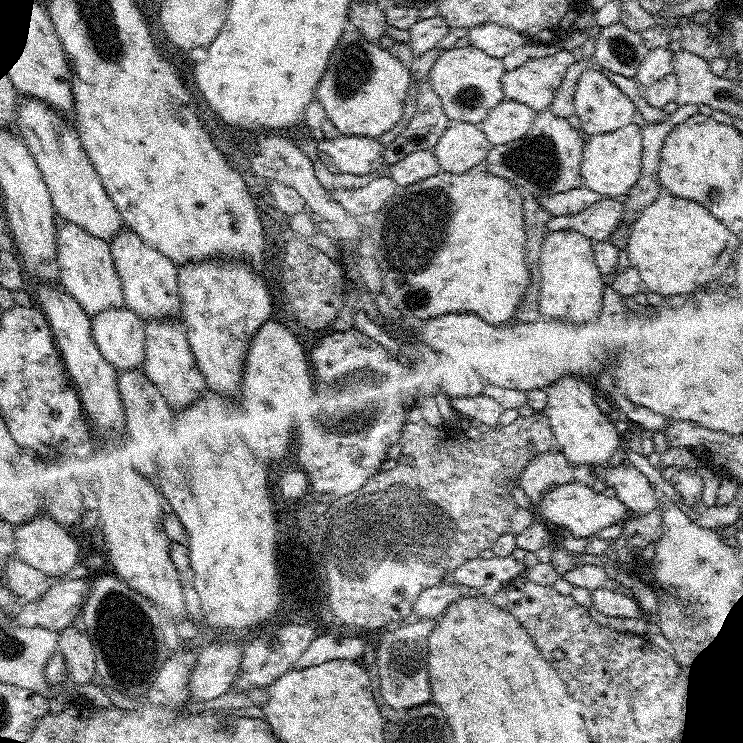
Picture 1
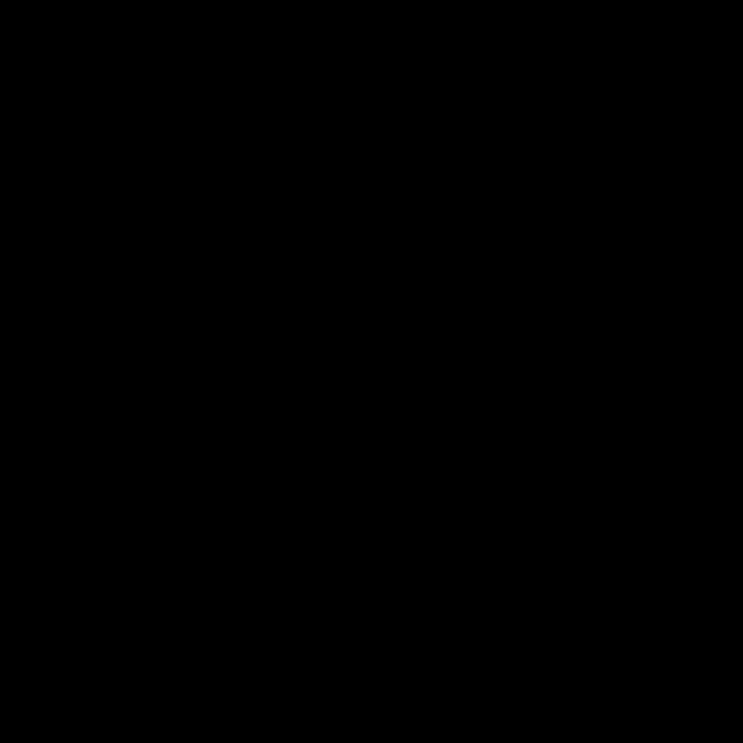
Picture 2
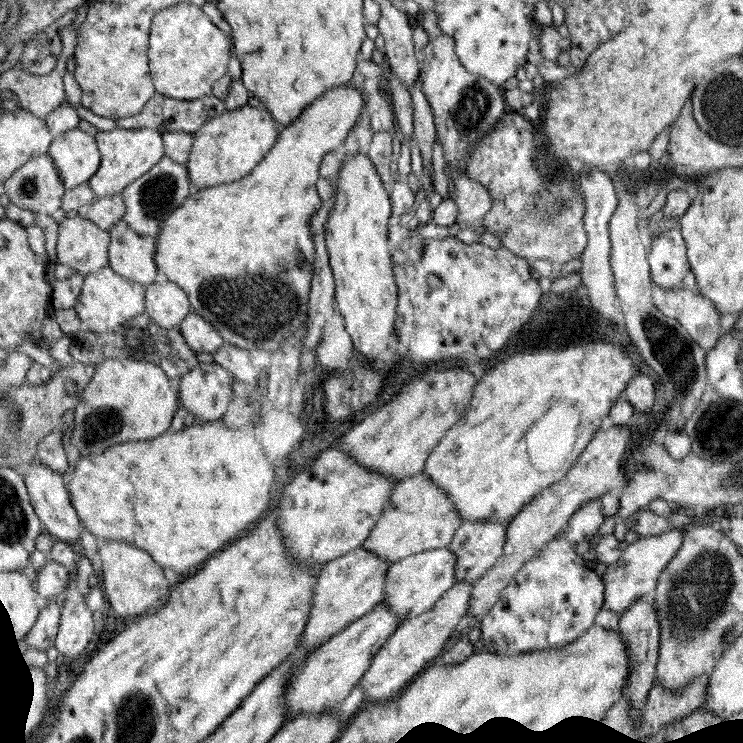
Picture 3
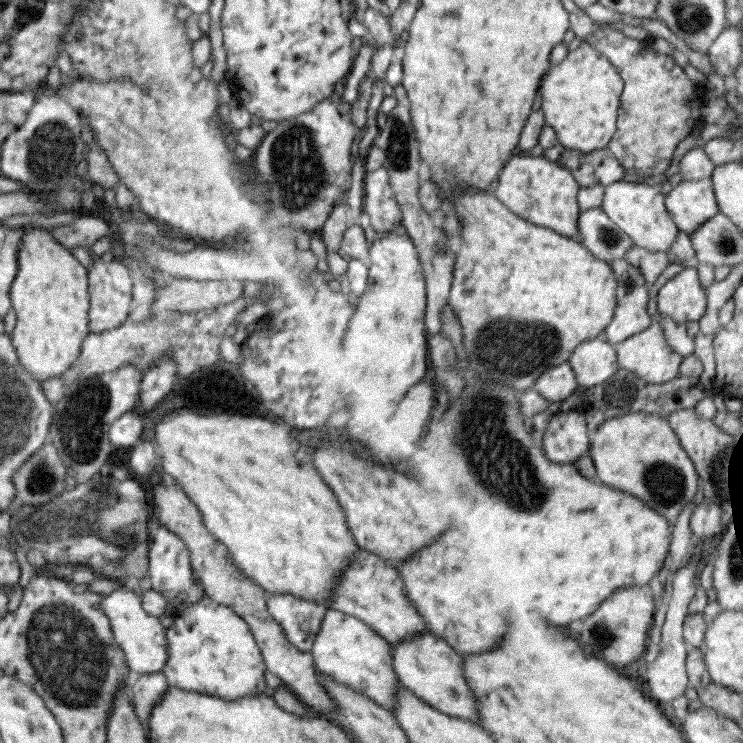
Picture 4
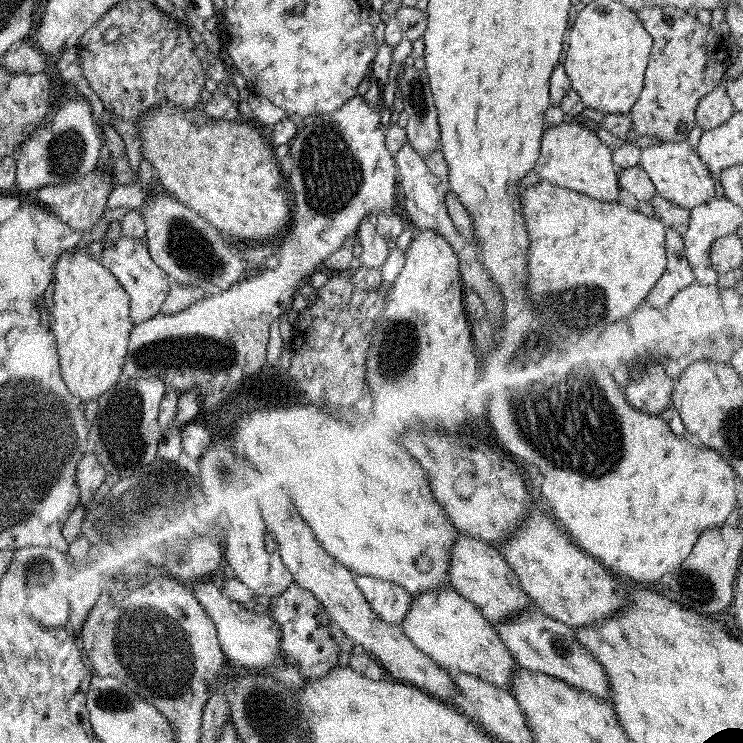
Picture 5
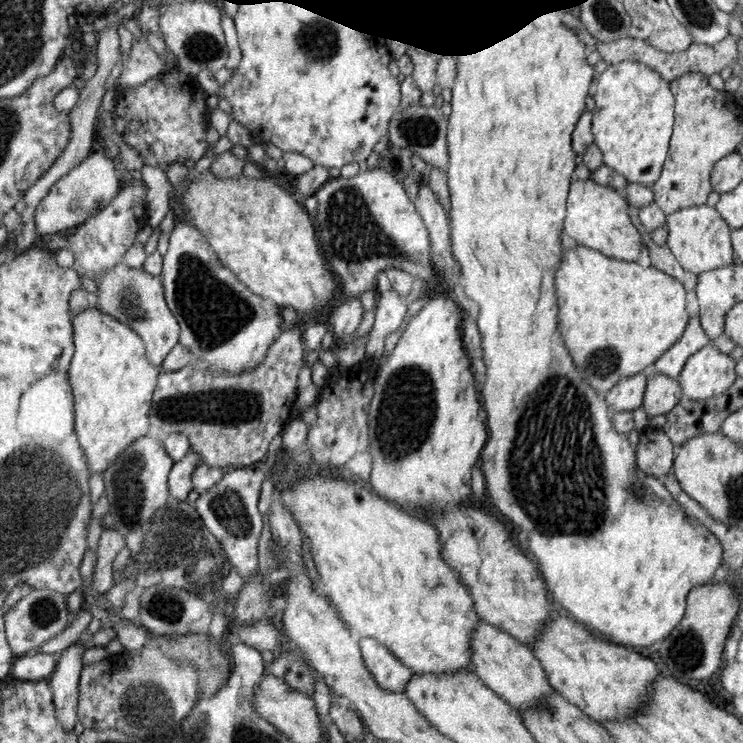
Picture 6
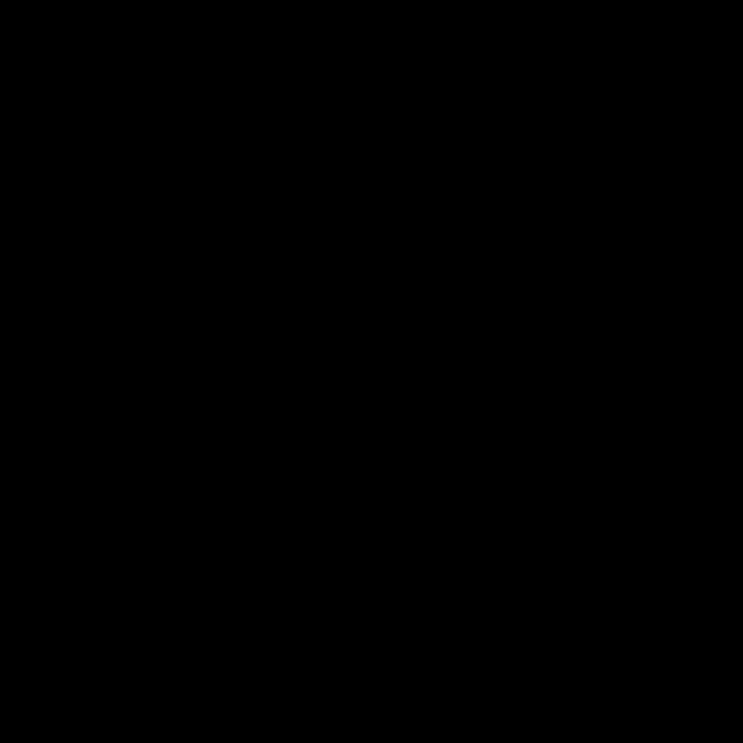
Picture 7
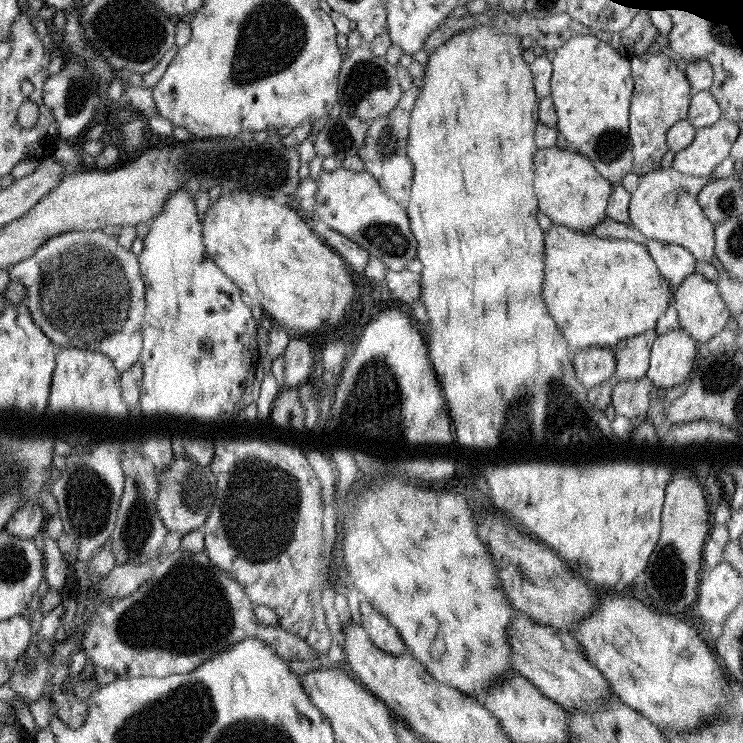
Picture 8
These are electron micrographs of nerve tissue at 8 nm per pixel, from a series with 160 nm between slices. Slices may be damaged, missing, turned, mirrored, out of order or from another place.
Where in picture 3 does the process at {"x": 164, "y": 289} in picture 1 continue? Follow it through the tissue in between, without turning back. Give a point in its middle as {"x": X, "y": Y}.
{"x": 352, "y": 585}

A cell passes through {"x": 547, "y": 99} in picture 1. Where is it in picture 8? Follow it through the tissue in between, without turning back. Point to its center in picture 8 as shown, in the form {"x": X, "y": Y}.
{"x": 701, "y": 310}

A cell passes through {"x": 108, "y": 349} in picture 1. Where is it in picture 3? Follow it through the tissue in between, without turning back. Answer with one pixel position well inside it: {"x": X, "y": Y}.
{"x": 412, "y": 587}

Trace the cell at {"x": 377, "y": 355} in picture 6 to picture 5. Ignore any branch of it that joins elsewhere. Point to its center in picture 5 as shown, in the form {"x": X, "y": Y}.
{"x": 374, "y": 254}

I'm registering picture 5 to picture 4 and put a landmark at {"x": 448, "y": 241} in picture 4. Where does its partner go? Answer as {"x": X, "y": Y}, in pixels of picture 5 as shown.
{"x": 487, "y": 217}

